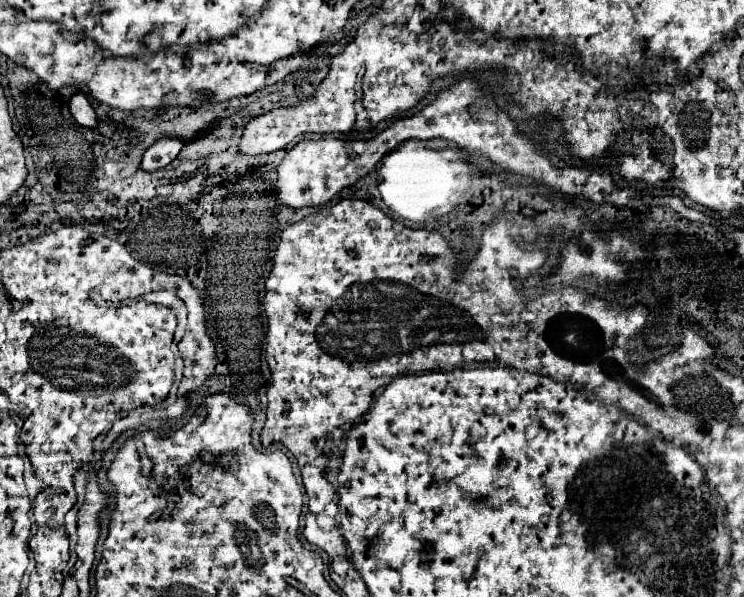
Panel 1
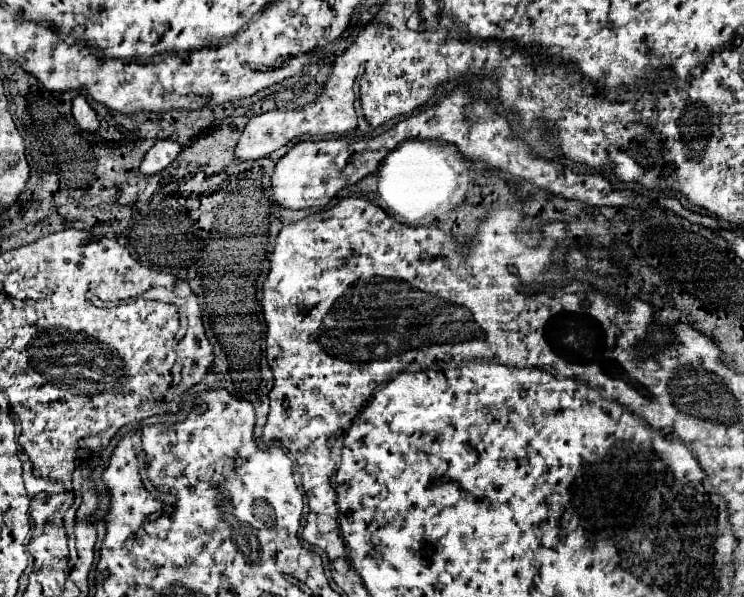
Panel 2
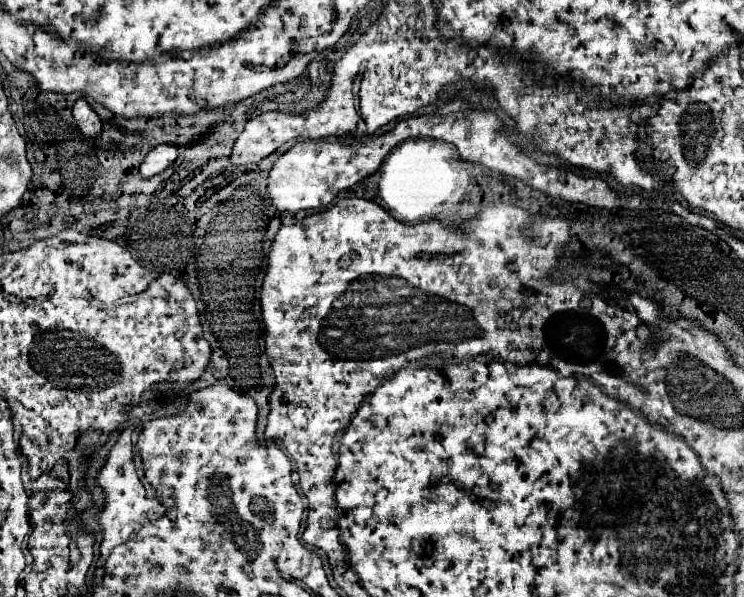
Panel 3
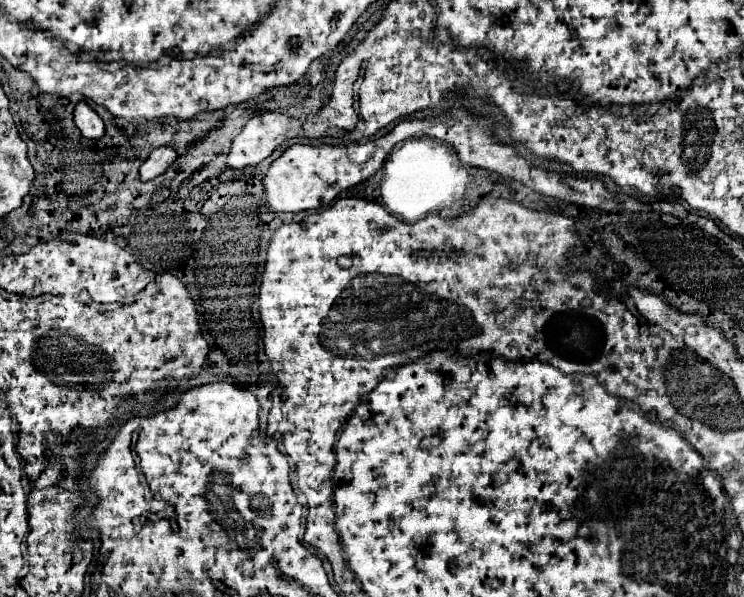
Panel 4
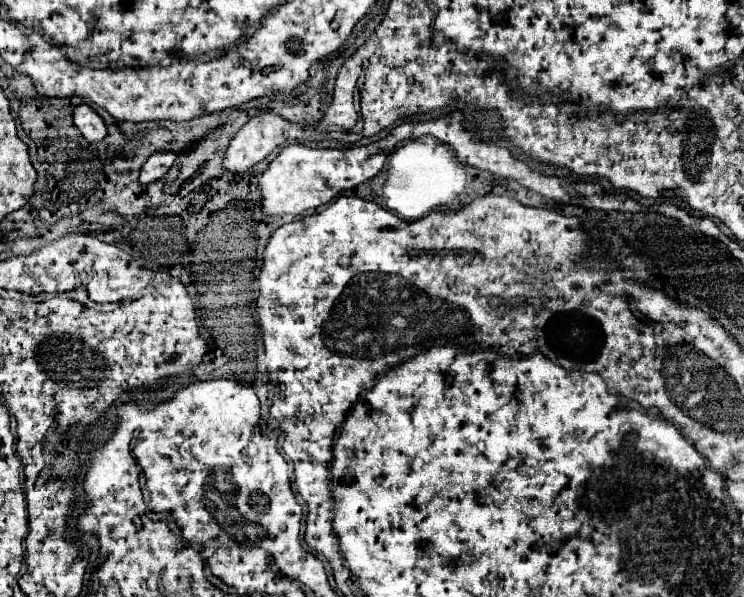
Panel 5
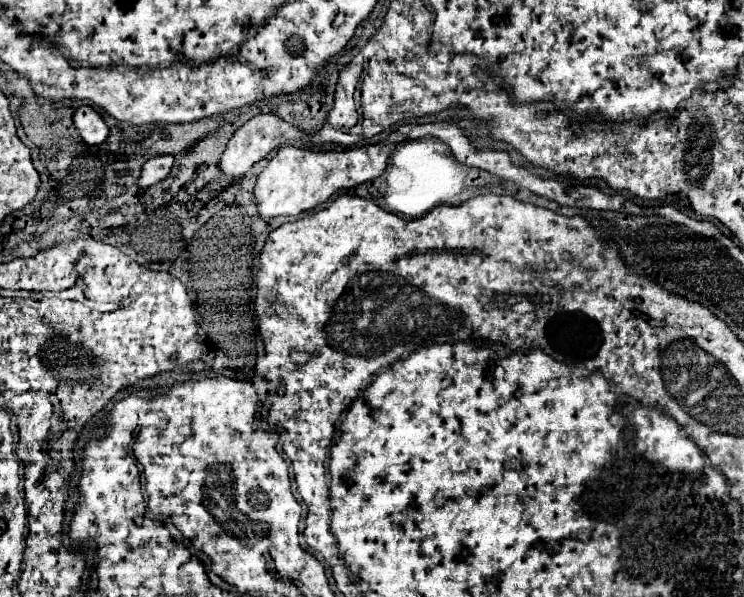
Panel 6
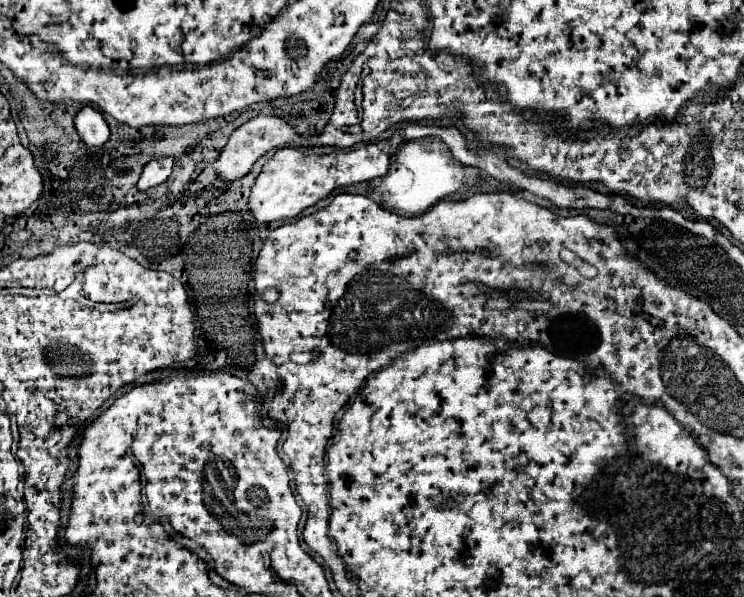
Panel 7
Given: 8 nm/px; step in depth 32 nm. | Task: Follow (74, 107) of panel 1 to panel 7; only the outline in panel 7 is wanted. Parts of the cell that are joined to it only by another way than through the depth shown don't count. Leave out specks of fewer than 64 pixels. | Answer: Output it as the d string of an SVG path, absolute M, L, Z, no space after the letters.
M84 106L78 116L74 118L74 124L76 124L76 130L78 130L78 136L82 138L82 142L86 142L88 146L94 146L94 148L100 148L108 142L110 138L110 130L108 130L108 124L104 120L104 116L90 108L90 106Z

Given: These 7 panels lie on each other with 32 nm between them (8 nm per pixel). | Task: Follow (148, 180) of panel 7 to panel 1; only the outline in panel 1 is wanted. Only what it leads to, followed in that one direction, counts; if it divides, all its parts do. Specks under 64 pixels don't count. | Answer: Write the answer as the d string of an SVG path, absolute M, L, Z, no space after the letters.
M160 138L160 140L156 140L144 152L142 170L144 172L156 172L156 170L168 166L178 156L182 146L184 146L184 142L180 138Z

